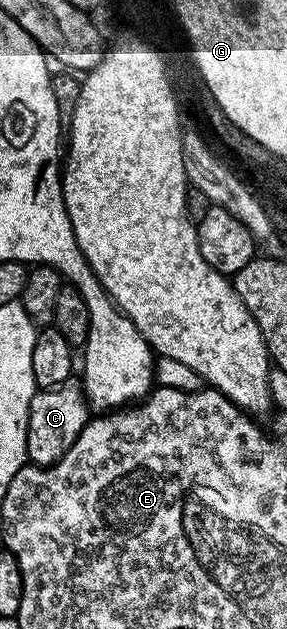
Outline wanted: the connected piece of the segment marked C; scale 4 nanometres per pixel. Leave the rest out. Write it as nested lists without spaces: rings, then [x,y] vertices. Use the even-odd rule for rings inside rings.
[[[67,381],[58,387],[35,390],[26,430],[27,460],[36,467],[51,467],[60,461],[60,457],[72,449],[76,437],[80,437],[91,415],[92,408],[86,401],[86,393],[77,382]]]

